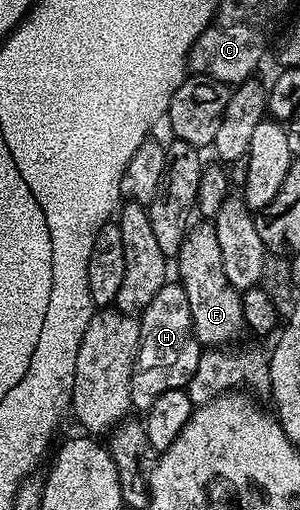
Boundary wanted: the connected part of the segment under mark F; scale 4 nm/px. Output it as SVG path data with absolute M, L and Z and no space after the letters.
M208 219L201 220L199 223L201 225L193 224L187 230L181 243L178 256L180 263L178 281L186 291L192 316L193 335L201 346L228 347L233 344L231 341L246 329L242 293L241 290L233 287L230 279L226 279L226 271L222 271L222 251L218 247L215 224Z

